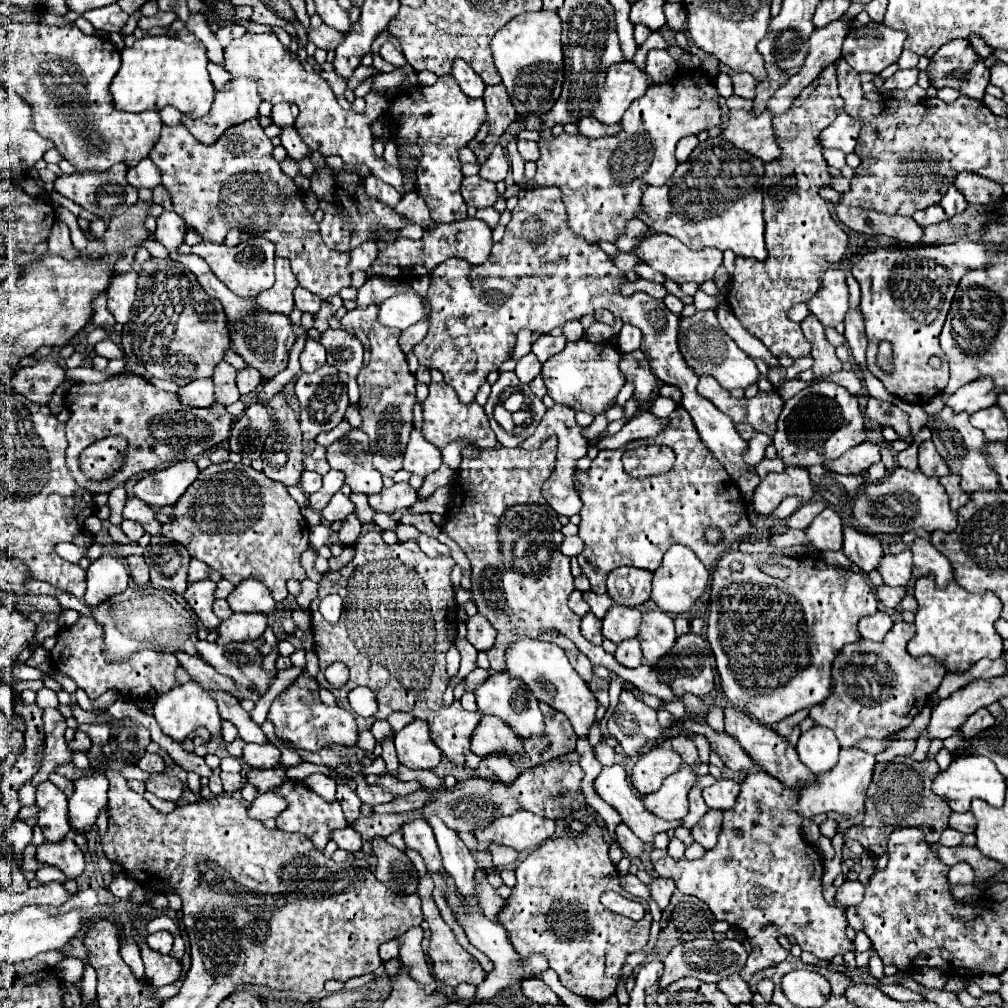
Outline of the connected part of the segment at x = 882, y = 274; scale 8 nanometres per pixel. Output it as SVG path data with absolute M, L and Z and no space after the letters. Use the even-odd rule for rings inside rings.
M954 242L942 246L942 264L924 258L918 250L904 250L898 246L890 248L876 248L874 252L866 254L860 258L858 264L852 268L852 276L858 280L860 290L862 290L862 300L860 300L860 310L864 314L864 324L866 324L866 338L868 338L868 350L866 350L866 366L868 370L884 384L884 388L892 394L898 396L910 404L920 404L924 406L930 402L936 394L944 390L948 384L948 362L944 358L944 352L940 350L938 336L942 330L942 324L946 320L950 302L954 298L954 292L958 288L960 278L970 272L970 270L984 270L988 262L1000 254L1002 250L998 248L988 248L984 242ZM888 340L892 342L894 350L894 370L892 374L884 374L876 364L874 364L874 348L878 342Z

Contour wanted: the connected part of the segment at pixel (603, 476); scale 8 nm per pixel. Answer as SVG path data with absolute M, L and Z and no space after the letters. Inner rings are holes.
M678 406L670 414L670 426L668 426L668 430L664 430L664 434L659 434L654 438L632 441L626 445L626 448L600 450L600 454L592 460L592 466L590 466L586 478L584 480L580 478L580 484L582 484L580 498L582 498L584 506L580 510L582 522L578 526L578 536L584 540L586 546L584 546L584 552L578 556L578 564L582 568L582 574L590 580L592 590L598 594L606 592L604 590L606 576L618 566L636 566L636 568L644 568L644 570L654 572L660 566L664 552L672 544L688 546L708 570L714 570L716 562L732 548L732 544L740 536L750 534L748 510L746 510L746 504L742 500L742 494L740 494L736 482L728 476L724 466L720 466L720 462L716 462L716 458L712 458L712 454L708 454L708 450L704 450L704 444L700 442L700 436L696 434L694 422L682 406ZM645 443L670 446L676 454L674 468L662 476L640 478L640 480L630 478L626 474L626 470L622 468L620 456L625 450L638 448ZM710 526L718 526L724 532L724 540L718 542L716 546L710 546L704 540L704 530Z

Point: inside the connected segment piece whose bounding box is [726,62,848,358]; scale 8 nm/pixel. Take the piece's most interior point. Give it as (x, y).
(802, 239)

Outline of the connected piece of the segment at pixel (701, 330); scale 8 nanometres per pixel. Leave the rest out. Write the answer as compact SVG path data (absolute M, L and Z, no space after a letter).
M714 310L696 312L690 318L680 318L680 352L684 352L688 366L694 366L694 372L698 376L712 374L726 390L734 390L734 388L746 390L748 386L760 380L760 372L754 360L744 350L740 350L736 342L720 328Z

